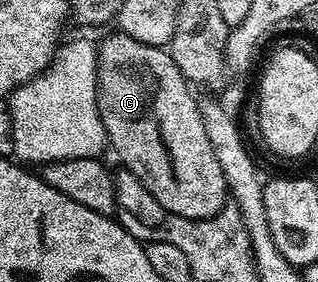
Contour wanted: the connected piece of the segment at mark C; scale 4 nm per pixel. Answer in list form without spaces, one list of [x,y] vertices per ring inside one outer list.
[[[114,31],[98,45],[98,110],[106,128],[106,139],[111,150],[118,152],[121,164],[136,175],[144,187],[168,213],[184,219],[207,221],[215,217],[228,204],[228,190],[224,171],[220,171],[220,159],[208,143],[208,131],[204,131],[204,119],[200,115],[199,98],[190,82],[180,75],[180,67],[163,46],[140,43],[127,33]]]

